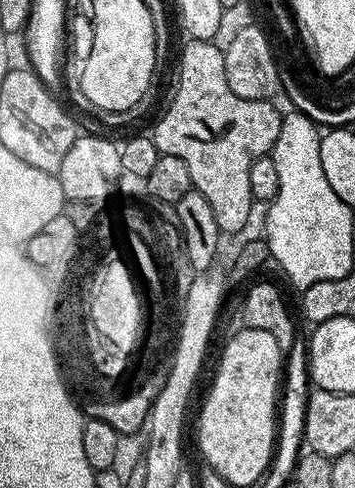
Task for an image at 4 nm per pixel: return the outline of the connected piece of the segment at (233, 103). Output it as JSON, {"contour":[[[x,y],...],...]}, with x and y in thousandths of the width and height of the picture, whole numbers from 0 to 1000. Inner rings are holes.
{"contour":[[[535,82],[513,102],[513,129],[501,135],[501,186],[468,225],[468,236],[428,268],[428,281],[448,316],[507,320],[518,336],[530,336],[530,361],[538,383],[586,410],[597,426],[597,443],[608,443],[608,459],[623,477],[679,480],[704,455],[704,428],[721,422],[710,402],[710,385],[699,385],[699,344],[724,324],[752,322],[777,295],[777,279],[789,279],[794,234],[769,215],[769,207],[724,201],[699,205],[665,197],[654,180],[642,180],[642,156],[631,139],[637,113],[623,92],[592,82]]]}

